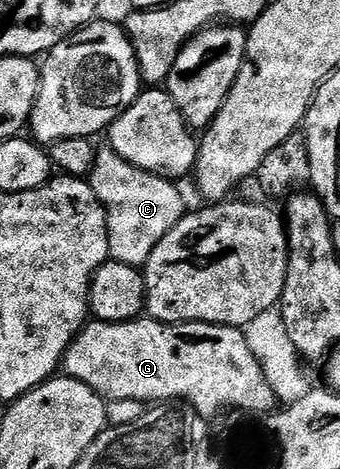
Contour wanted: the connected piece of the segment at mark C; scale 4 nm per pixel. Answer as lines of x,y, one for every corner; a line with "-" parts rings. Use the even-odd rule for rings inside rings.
110,146
96,153
96,161
90,173
94,194
108,219
108,254
120,264
143,266
150,258
154,246
174,230
174,226
186,215
184,196
170,180
150,174
122,158

